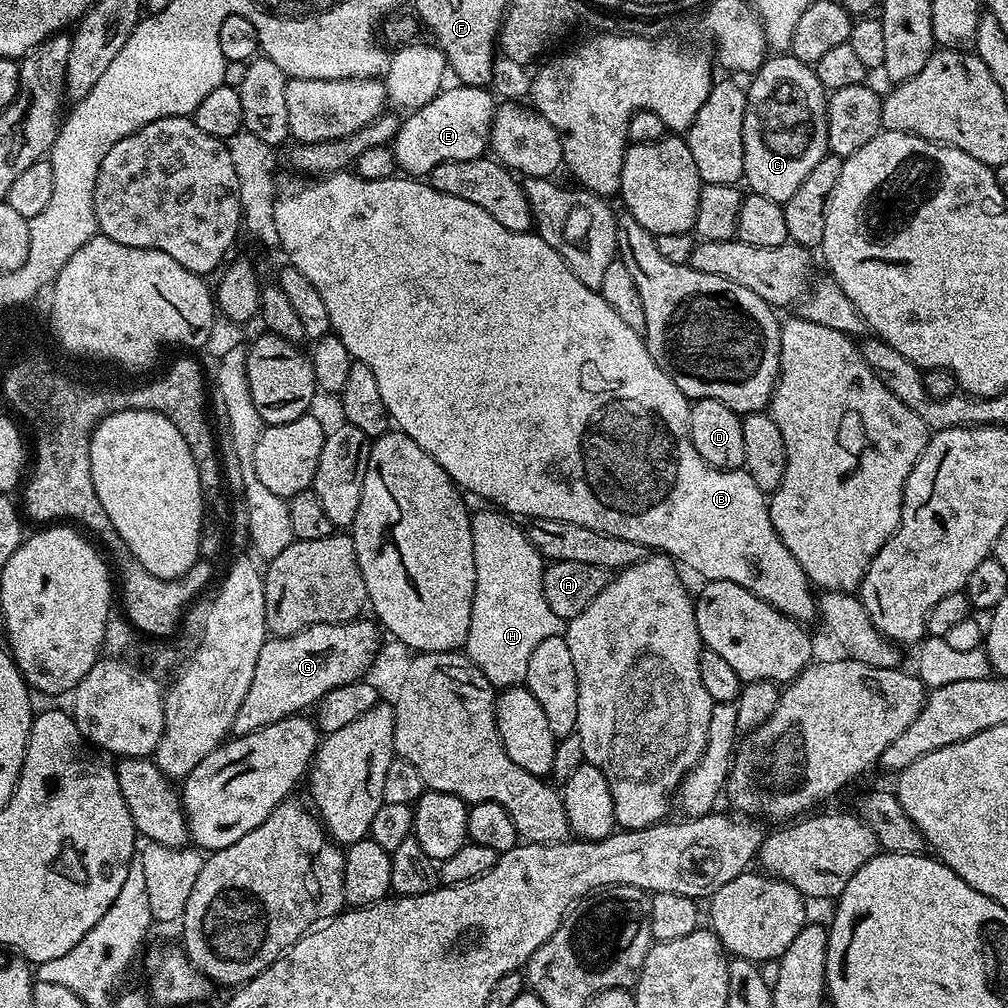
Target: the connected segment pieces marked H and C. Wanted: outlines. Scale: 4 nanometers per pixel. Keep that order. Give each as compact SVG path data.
M484 506L481 512L473 511L472 537L474 538L474 606L470 614L470 630L463 651L482 670L482 674L492 683L493 689L503 690L524 684L526 670L530 666L530 654L545 638L561 635L562 622L554 610L546 603L542 590L542 578L546 561L528 540L528 533L519 528L511 515L492 506Z
M772 54L765 59L764 64L751 77L752 85L747 85L746 91L748 101L746 102L746 114L744 115L744 180L749 184L752 192L762 194L762 198L770 198L779 204L785 204L790 198L790 194L794 194L794 190L798 190L798 186L804 179L806 174L810 174L810 170L814 170L814 166L818 166L818 162L822 162L824 156L829 155L828 151L828 96L826 89L822 86L822 82L818 82L816 77L816 69L811 64L803 64L798 58L794 58L791 54Z

